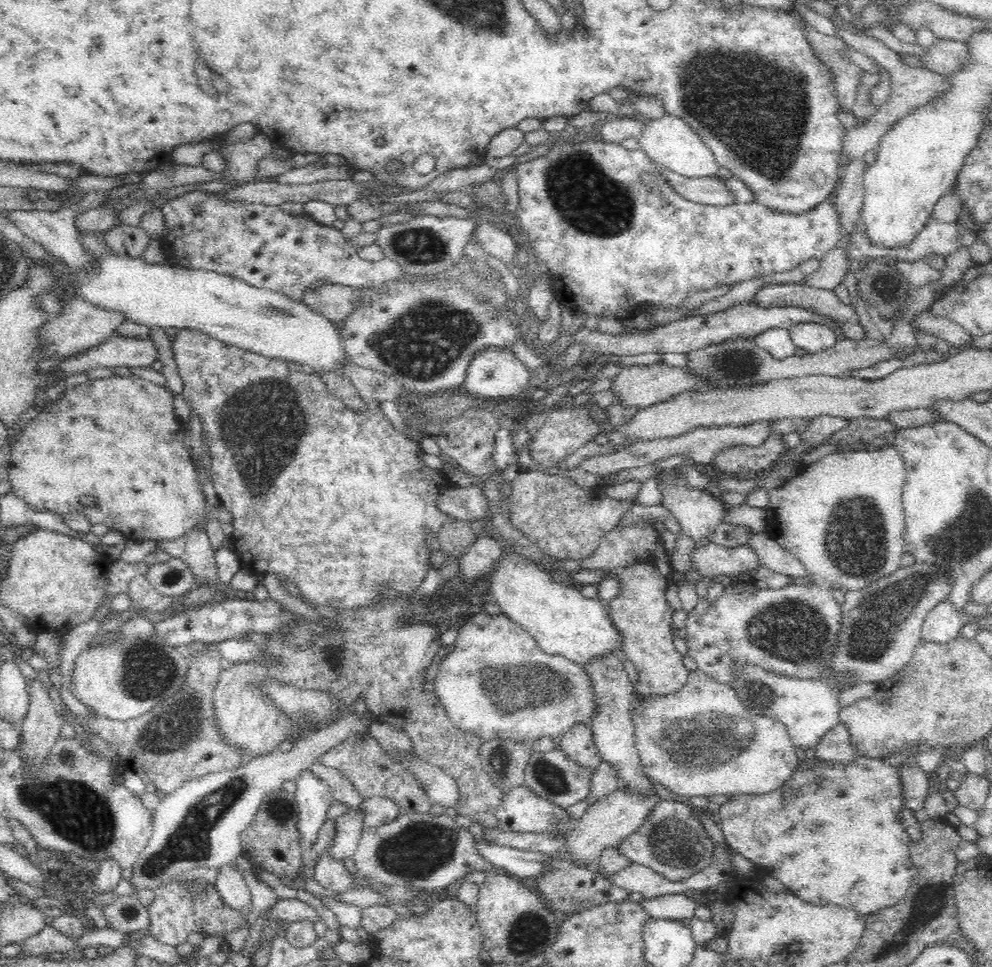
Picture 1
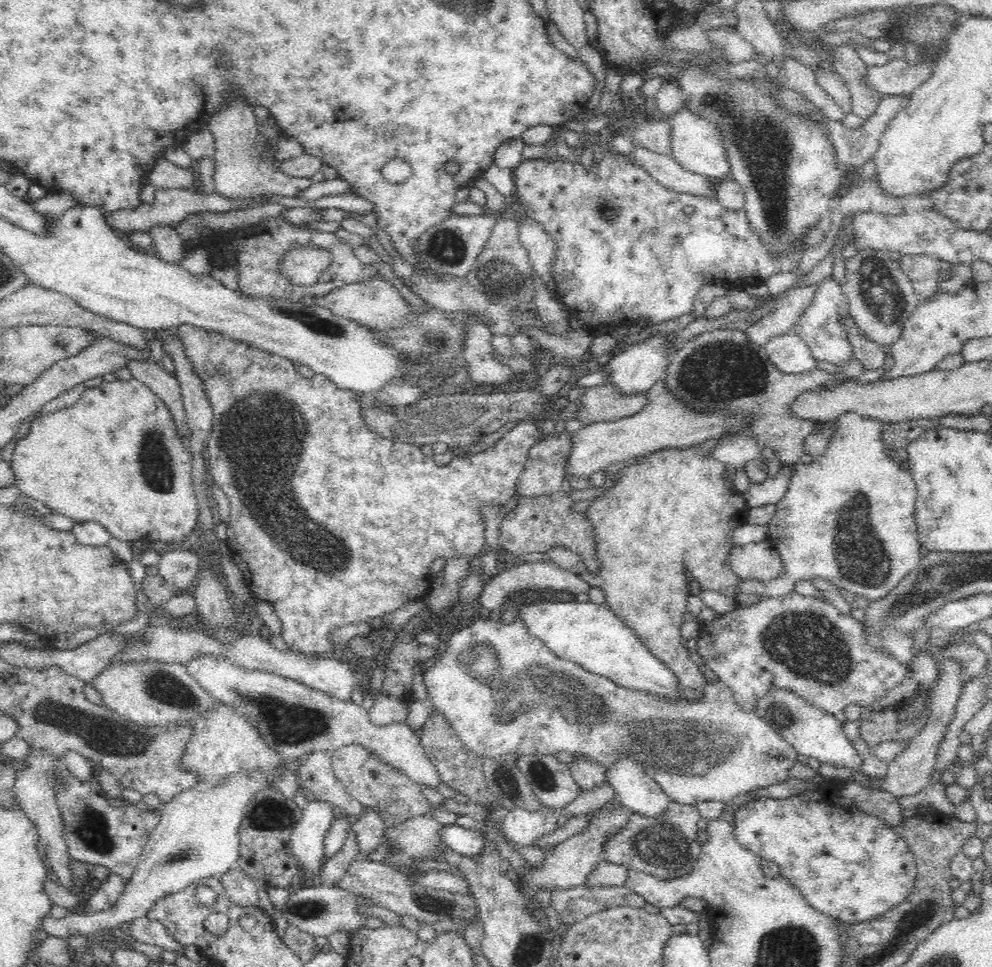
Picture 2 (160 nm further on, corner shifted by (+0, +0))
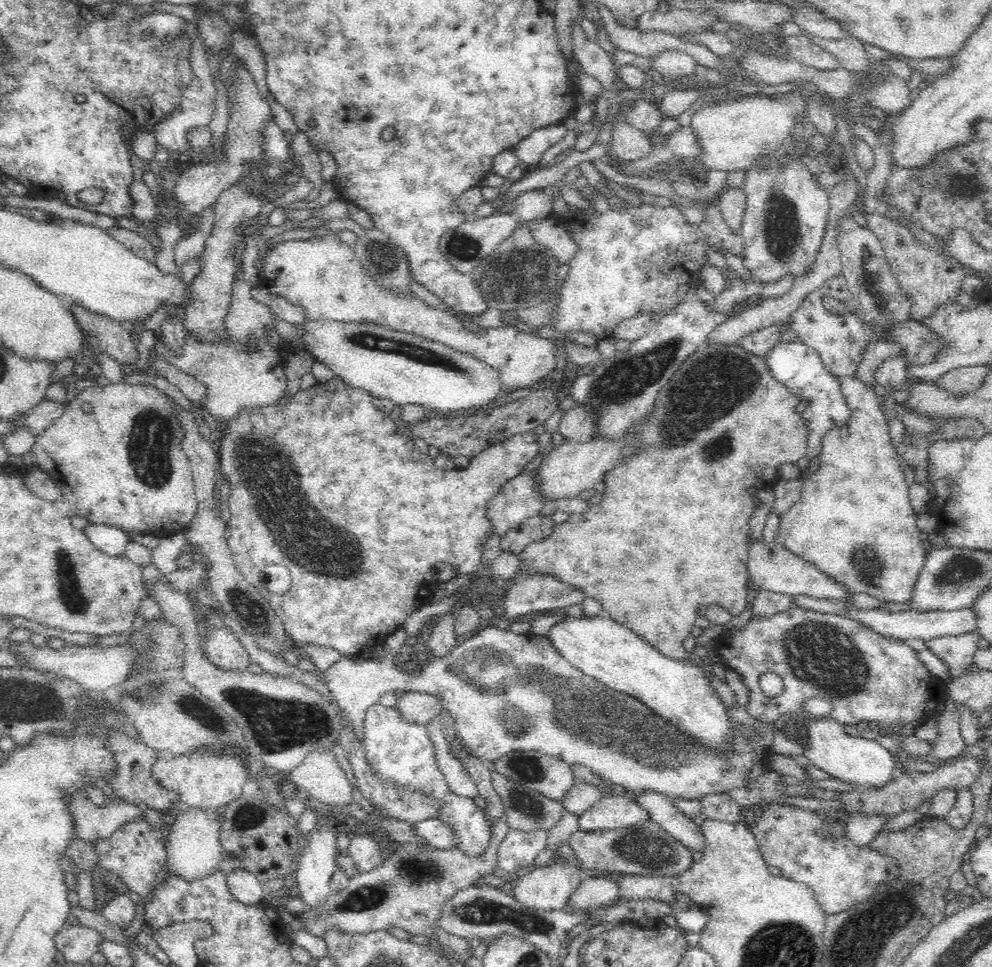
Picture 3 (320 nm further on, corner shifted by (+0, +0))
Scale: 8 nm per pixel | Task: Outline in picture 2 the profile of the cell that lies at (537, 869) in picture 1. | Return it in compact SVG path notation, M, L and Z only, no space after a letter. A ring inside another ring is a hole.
M448 824L441 828L439 835L443 842L458 854L474 857L485 847L485 840L476 828L465 829L455 824Z

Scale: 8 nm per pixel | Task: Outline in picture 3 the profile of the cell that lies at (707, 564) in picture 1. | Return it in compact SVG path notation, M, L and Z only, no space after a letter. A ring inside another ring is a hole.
M776 540L772 542L750 542L746 567L748 567L749 580L756 584L760 590L788 594L792 598L803 594L820 600L847 602L853 593L846 585L830 579L828 575L816 568L814 563L808 563L806 559L788 551L784 545L776 542Z

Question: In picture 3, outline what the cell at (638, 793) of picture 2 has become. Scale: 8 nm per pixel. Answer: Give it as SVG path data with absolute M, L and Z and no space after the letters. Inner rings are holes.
M651 790L636 795L636 803L646 809L652 822L660 825L660 828L679 840L686 848L694 852L704 852L706 839L701 827L686 817L672 803L672 798Z

